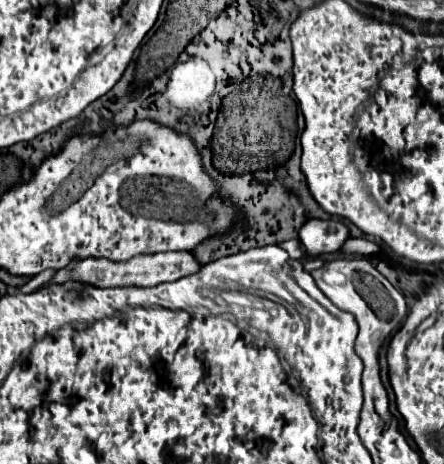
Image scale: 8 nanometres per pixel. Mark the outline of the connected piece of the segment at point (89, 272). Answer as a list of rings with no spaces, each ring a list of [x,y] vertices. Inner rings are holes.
[[[189,251],[137,255],[137,257],[133,257],[129,261],[121,261],[121,263],[115,263],[105,257],[87,257],[73,269],[59,269],[57,275],[49,283],[63,283],[65,279],[75,279],[75,281],[83,281],[83,283],[93,283],[97,287],[125,287],[129,283],[139,285],[139,287],[153,287],[157,283],[177,281],[185,275],[191,275],[193,271],[197,271],[197,267],[201,267],[201,265]]]

